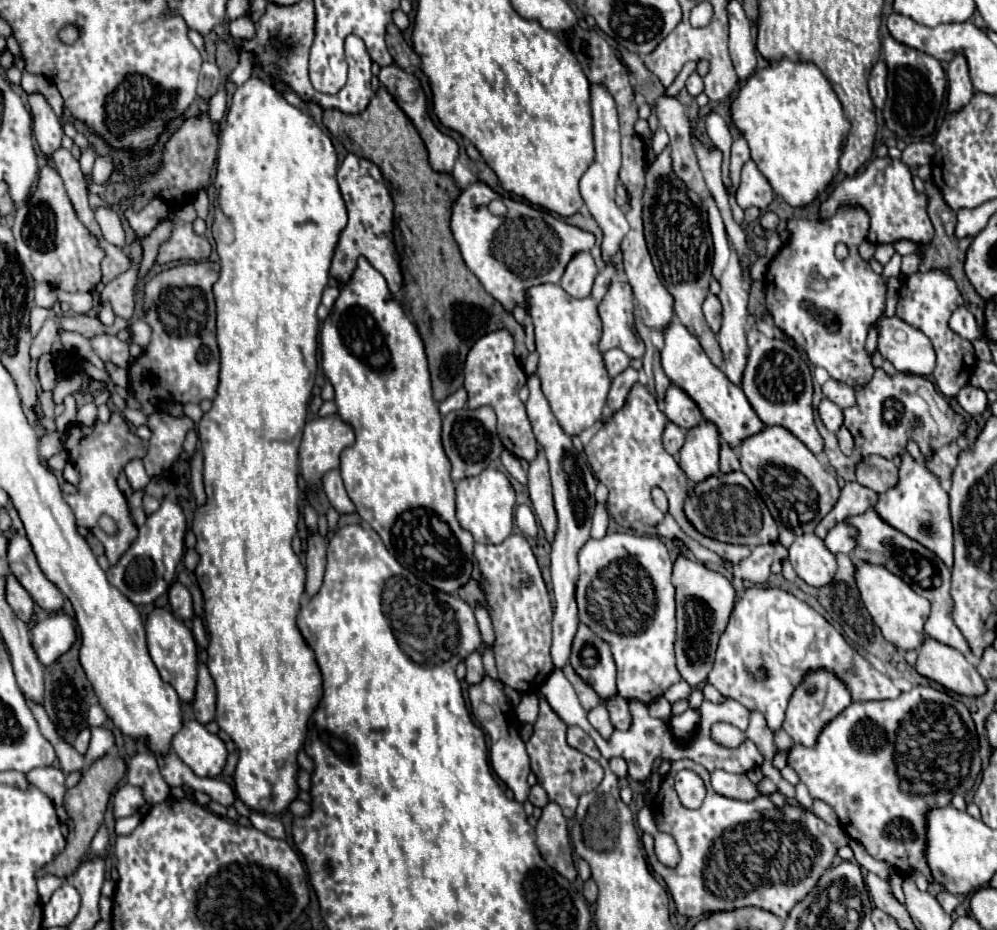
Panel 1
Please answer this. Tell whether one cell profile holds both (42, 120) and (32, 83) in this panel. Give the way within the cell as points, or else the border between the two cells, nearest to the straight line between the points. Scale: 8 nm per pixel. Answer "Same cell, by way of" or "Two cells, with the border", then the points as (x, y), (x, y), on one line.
Two cells, with the border (26, 96), (42, 94), (49, 103), (49, 106), (56, 112), (56, 115), (60, 117)

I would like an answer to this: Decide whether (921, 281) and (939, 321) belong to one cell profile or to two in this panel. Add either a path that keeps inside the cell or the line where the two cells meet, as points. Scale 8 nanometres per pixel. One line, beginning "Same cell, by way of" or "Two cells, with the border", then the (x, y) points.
Same cell, by way of (930, 300)

